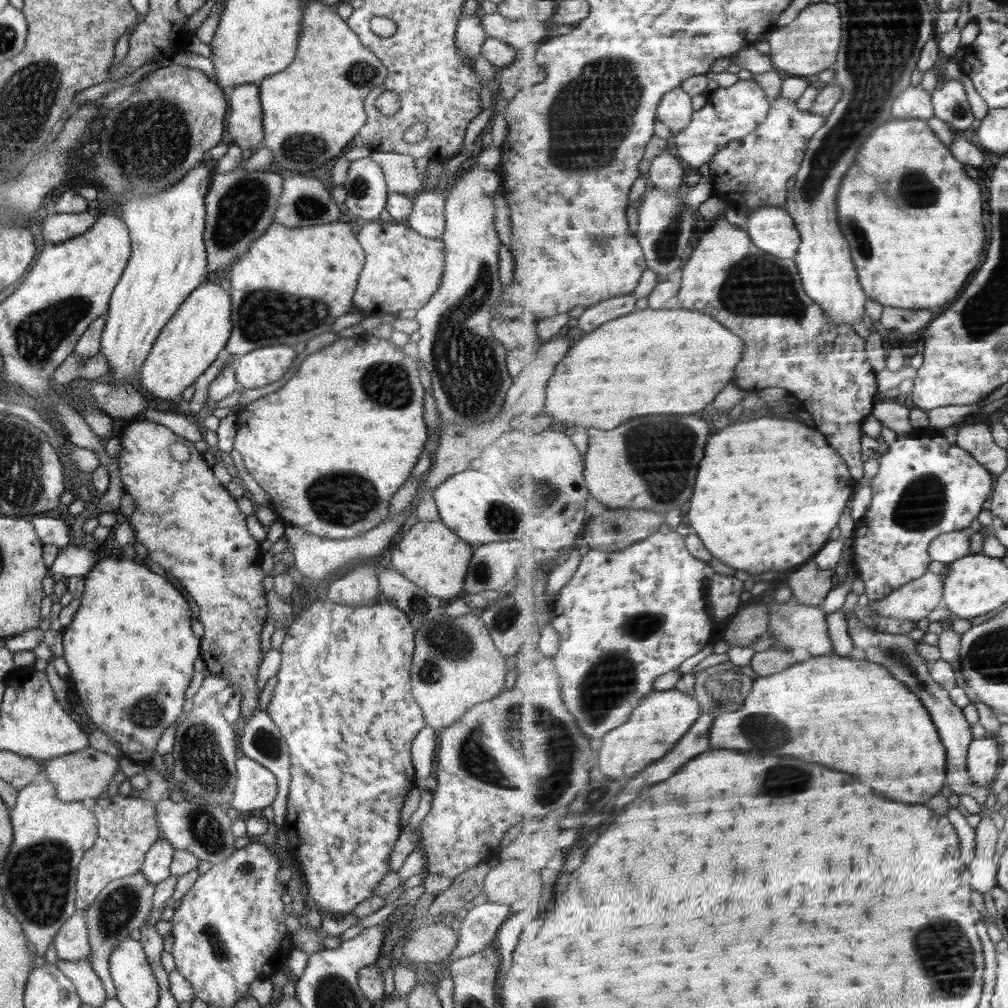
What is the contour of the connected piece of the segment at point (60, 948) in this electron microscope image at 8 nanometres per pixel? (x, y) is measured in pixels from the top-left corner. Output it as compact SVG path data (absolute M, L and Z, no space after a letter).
M76 910L59 928L53 938L59 959L69 961L87 960L91 955L85 911Z

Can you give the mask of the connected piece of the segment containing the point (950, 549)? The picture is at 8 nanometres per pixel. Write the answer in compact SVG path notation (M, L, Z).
M960 530L939 536L931 544L930 550L934 561L950 566L958 560L971 556L972 542L969 532Z

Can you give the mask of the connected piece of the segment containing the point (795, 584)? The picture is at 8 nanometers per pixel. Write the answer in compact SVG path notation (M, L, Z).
M814 560L802 566L800 572L793 572L789 584L795 592L795 600L812 606L824 604L836 586L835 572L820 568Z

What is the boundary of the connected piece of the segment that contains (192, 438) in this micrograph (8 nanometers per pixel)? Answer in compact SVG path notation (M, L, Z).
M146 410L138 413L135 417L137 420L149 420L167 426L174 434L185 438L190 442L198 442L204 438L204 429L200 426L199 421L188 418L184 414L164 413L156 410Z

